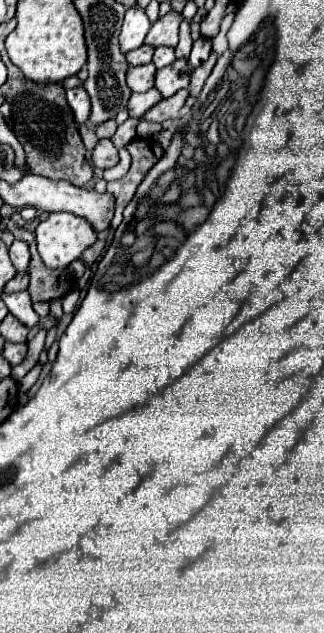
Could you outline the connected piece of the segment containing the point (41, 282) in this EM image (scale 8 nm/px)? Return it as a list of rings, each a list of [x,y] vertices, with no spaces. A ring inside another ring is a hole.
[[[35,243],[29,245],[31,247],[31,263],[29,263],[29,277],[31,277],[31,283],[29,283],[29,295],[33,301],[53,301],[53,299],[59,299],[63,297],[69,289],[71,289],[71,283],[73,283],[73,277],[69,277],[67,271],[53,271],[53,269],[47,269],[35,249]]]

